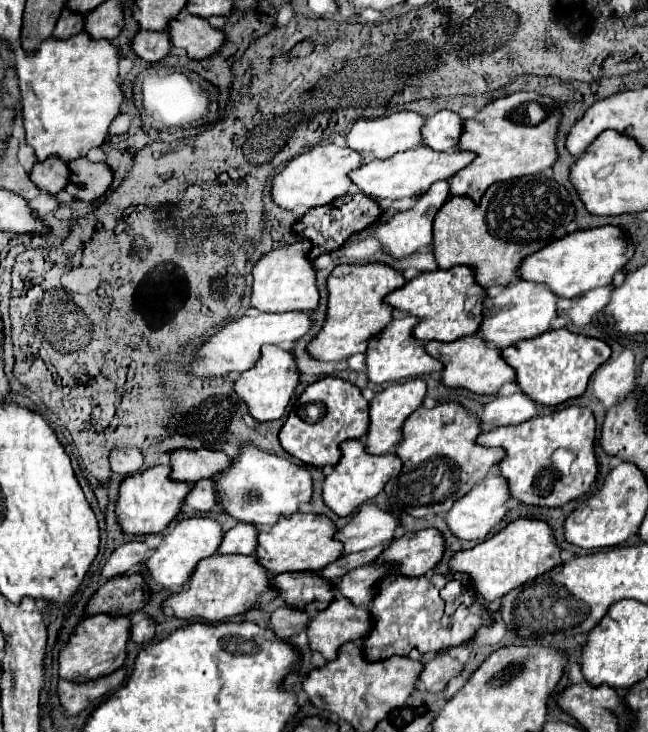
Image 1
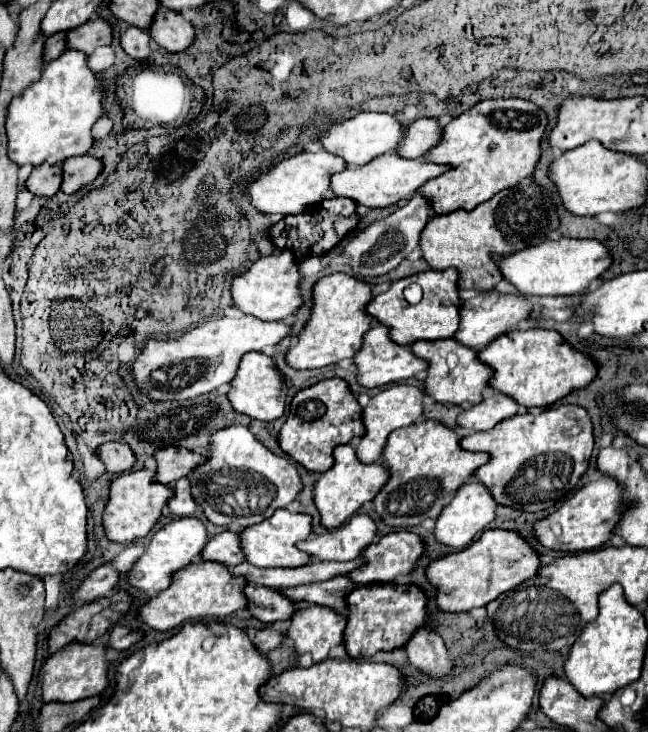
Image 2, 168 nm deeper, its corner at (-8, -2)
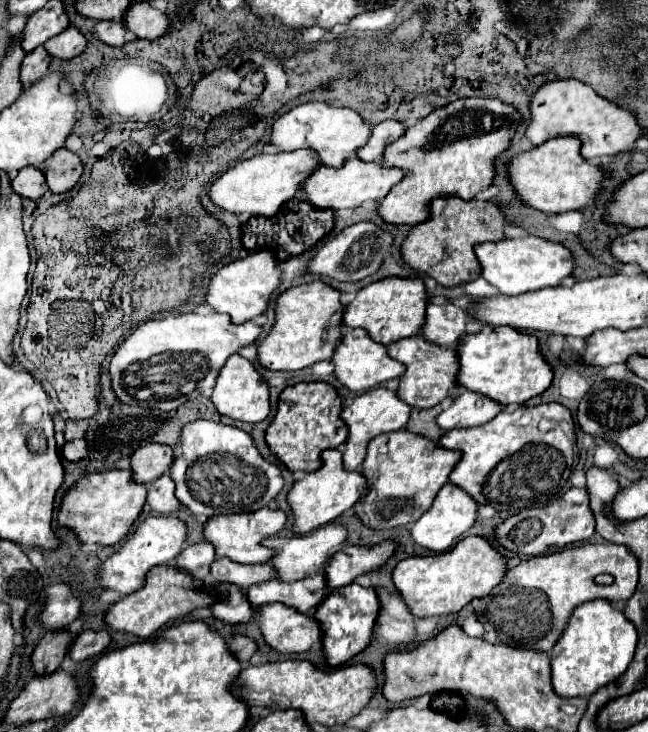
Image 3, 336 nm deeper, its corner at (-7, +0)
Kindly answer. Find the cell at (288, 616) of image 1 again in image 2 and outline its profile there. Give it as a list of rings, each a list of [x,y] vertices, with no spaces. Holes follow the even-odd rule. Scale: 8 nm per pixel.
[[[264,627],[264,629],[260,629],[260,631],[256,633],[256,637],[254,637],[252,641],[254,641],[254,645],[256,645],[258,649],[262,649],[264,653],[268,653],[268,651],[276,649],[276,647],[282,643],[284,637],[286,637],[286,631],[278,631],[278,629],[274,629],[274,627]]]

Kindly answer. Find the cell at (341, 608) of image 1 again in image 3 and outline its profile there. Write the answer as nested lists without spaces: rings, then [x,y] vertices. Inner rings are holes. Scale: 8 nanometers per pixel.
[[[267,603],[255,609],[259,631],[269,647],[279,653],[303,653],[321,643],[321,627],[309,615],[295,613],[279,603]]]

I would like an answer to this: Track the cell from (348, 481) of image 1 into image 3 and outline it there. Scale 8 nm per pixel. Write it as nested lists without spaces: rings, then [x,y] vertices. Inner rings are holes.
[[[325,449],[321,453],[323,465],[307,473],[303,479],[295,481],[291,491],[287,493],[287,503],[293,511],[293,533],[309,533],[317,527],[323,527],[337,519],[343,511],[351,509],[359,497],[367,495],[367,481],[357,471],[345,471],[341,465],[341,453],[337,449]]]

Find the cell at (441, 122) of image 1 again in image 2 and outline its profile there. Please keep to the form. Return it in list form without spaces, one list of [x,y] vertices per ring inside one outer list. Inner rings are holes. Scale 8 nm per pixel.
[[[418,119],[408,125],[408,137],[400,143],[398,155],[404,155],[406,159],[420,159],[434,149],[436,143],[440,143],[442,135],[444,127],[436,119]]]

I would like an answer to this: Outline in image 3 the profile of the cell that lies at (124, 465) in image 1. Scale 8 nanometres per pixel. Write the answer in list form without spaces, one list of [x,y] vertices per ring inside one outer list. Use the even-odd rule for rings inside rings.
[[[73,439],[73,441],[67,441],[63,447],[61,447],[61,455],[67,459],[67,461],[79,461],[87,455],[87,443],[83,439]]]

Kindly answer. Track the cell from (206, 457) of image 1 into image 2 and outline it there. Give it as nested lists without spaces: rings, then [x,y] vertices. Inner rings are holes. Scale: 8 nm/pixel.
[[[166,447],[156,451],[156,463],[158,463],[158,473],[156,481],[170,485],[176,483],[182,477],[188,477],[198,465],[206,461],[206,457],[196,455],[194,451],[188,451],[184,447]]]

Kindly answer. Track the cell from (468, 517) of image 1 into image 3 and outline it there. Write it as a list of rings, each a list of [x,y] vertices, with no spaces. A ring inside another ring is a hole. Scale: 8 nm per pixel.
[[[445,483],[441,487],[441,491],[437,493],[433,505],[421,515],[421,519],[411,527],[411,539],[425,547],[425,549],[431,549],[431,551],[447,551],[451,549],[459,535],[465,533],[473,523],[475,523],[475,517],[477,517],[477,509],[479,505],[475,501],[471,501],[471,497],[467,497],[467,493],[463,493],[463,489],[459,489],[457,485],[451,485],[451,483]]]

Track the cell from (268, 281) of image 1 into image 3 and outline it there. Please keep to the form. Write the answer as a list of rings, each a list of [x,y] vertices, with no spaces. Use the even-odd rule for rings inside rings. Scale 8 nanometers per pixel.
[[[263,249],[247,255],[245,259],[233,261],[229,265],[223,265],[209,281],[205,301],[209,307],[213,307],[217,313],[227,313],[231,317],[231,323],[243,323],[249,321],[261,313],[265,313],[271,293],[281,285],[281,271],[277,269],[275,253]]]

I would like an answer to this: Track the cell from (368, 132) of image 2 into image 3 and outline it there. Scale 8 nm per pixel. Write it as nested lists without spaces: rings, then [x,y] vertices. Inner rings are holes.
[[[303,103],[287,113],[283,113],[271,127],[269,145],[277,147],[279,151],[295,151],[295,149],[311,149],[317,153],[321,165],[339,167],[347,159],[347,153],[353,153],[367,141],[367,135],[371,135],[371,127],[365,125],[359,113],[345,107],[333,107],[327,103]]]

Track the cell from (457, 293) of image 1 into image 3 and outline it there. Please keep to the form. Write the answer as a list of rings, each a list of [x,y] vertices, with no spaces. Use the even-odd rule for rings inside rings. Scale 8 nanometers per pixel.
[[[389,277],[375,281],[361,291],[357,291],[355,299],[345,305],[341,325],[345,327],[361,327],[369,333],[369,337],[377,343],[391,343],[405,337],[411,337],[419,331],[419,325],[423,325],[423,309],[427,307],[427,293],[425,285],[419,277],[413,279],[401,279],[401,277]]]

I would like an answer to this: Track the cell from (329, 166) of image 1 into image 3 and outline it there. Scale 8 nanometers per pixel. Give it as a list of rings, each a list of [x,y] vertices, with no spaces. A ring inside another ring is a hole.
[[[299,149],[299,151],[289,151],[289,153],[261,153],[255,155],[247,161],[239,161],[237,165],[229,167],[221,177],[215,179],[215,183],[209,187],[209,199],[217,207],[241,215],[263,215],[271,217],[279,211],[279,207],[295,197],[299,191],[299,185],[303,183],[303,177],[311,173],[311,169],[317,169],[315,157],[311,153]]]

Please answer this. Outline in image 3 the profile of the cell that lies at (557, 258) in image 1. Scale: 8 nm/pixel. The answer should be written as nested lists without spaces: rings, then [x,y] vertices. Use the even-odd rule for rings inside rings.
[[[533,235],[479,243],[475,245],[475,255],[481,263],[481,275],[503,295],[521,295],[543,287],[555,287],[573,271],[573,257],[563,245]]]

